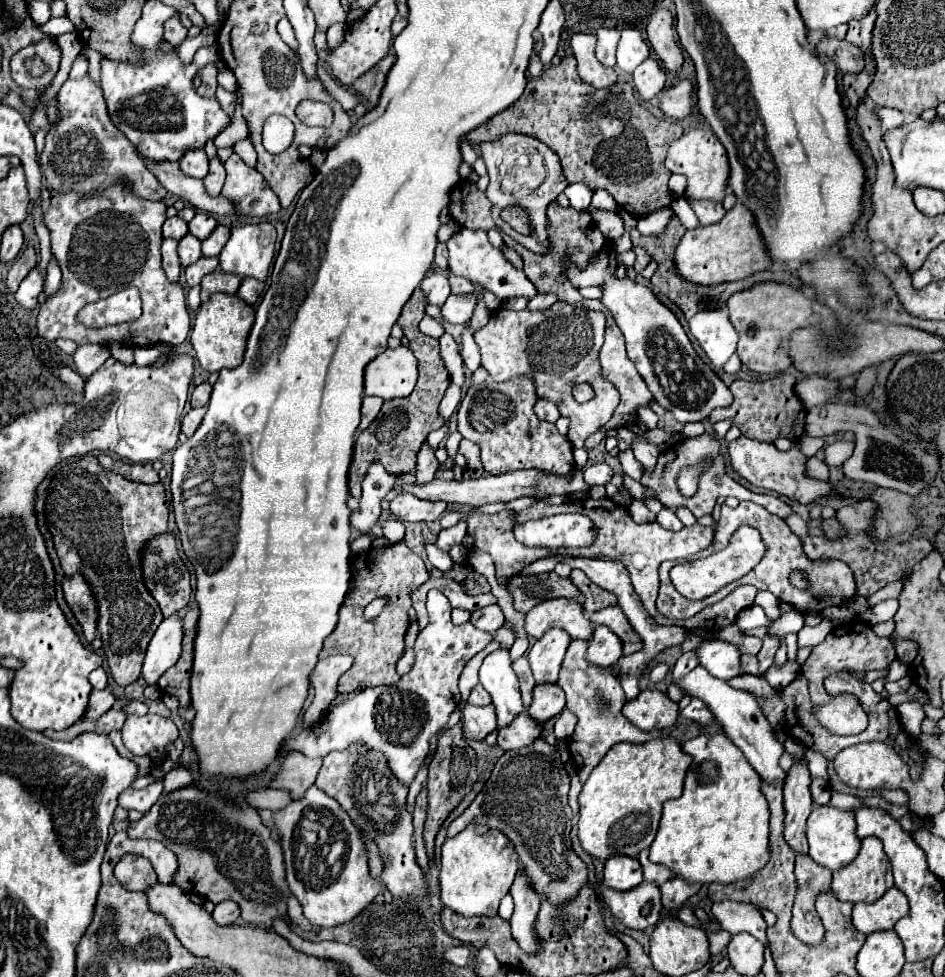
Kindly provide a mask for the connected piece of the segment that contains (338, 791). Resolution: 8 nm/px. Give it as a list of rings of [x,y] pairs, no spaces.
[[[352,744],[342,752],[330,752],[320,768],[318,786],[328,796],[332,796],[348,812],[354,826],[364,830],[366,838],[370,838],[378,846],[382,860],[380,880],[390,890],[390,894],[394,898],[402,898],[402,894],[408,894],[412,898],[424,896],[428,892],[428,886],[424,882],[422,868],[416,864],[412,842],[412,812],[406,808],[408,786],[400,784],[398,778],[390,772],[386,756],[370,750],[364,744]]]

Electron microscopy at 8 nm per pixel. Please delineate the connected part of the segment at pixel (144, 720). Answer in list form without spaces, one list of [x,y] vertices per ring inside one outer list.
[[[158,714],[146,716],[128,716],[122,726],[124,746],[132,754],[148,754],[150,758],[164,758],[166,744],[178,738],[178,728],[172,718],[164,718]]]

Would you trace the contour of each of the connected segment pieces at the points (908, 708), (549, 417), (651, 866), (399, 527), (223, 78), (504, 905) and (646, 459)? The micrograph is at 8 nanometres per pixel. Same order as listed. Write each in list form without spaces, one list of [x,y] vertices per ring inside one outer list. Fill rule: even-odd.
[[[906,702],[906,704],[896,706],[896,712],[898,712],[898,718],[900,718],[900,724],[902,724],[904,732],[912,738],[918,738],[922,734],[920,732],[922,720],[926,718],[922,706],[916,704],[916,702]]]
[[[538,400],[536,402],[536,414],[540,420],[546,420],[546,422],[556,422],[560,418],[560,412],[556,408],[554,402],[548,402],[548,400]]]
[[[642,850],[640,856],[638,856],[638,860],[640,860],[640,864],[642,864],[644,880],[646,880],[646,882],[654,882],[656,886],[660,886],[664,880],[670,880],[670,878],[676,876],[676,874],[674,874],[672,870],[668,870],[666,866],[650,862],[650,858],[648,858],[648,850]]]
[[[388,518],[384,522],[384,530],[382,530],[382,536],[388,540],[388,542],[400,542],[404,538],[404,524],[396,518]]]
[[[224,68],[224,70],[220,70],[218,72],[218,84],[220,86],[224,86],[228,92],[236,92],[236,78],[232,76],[232,72],[228,70],[228,68]]]
[[[507,894],[506,896],[503,897],[503,899],[500,902],[498,915],[504,918],[504,920],[509,920],[513,913],[513,909],[514,909],[513,899],[510,894]]]
[[[634,440],[630,444],[634,456],[638,462],[642,462],[644,470],[652,470],[652,466],[656,464],[656,458],[660,456],[660,448],[658,444],[650,444],[650,442],[644,442],[644,440]]]

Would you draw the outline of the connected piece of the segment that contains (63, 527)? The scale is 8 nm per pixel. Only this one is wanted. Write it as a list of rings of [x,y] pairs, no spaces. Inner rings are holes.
[[[86,454],[54,470],[54,476],[48,486],[44,512],[64,574],[72,576],[76,572],[82,572],[88,584],[92,584],[92,590],[98,600],[98,612],[100,612],[98,632],[104,642],[108,670],[114,682],[126,688],[128,684],[140,678],[146,646],[154,636],[158,624],[162,622],[162,610],[158,602],[150,596],[142,580],[140,554],[146,540],[150,540],[156,534],[168,532],[168,506],[166,506],[164,486],[160,482],[154,486],[146,486],[126,480],[114,472],[104,470],[94,454]]]

